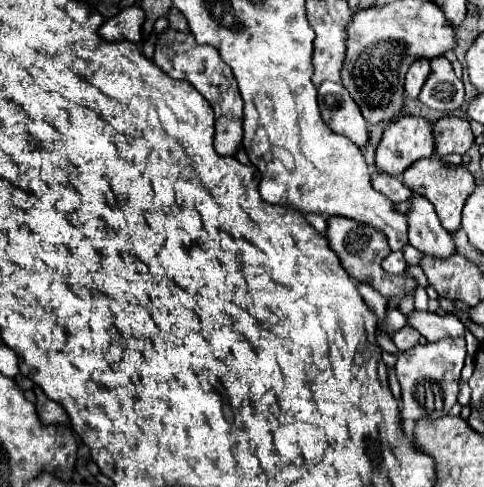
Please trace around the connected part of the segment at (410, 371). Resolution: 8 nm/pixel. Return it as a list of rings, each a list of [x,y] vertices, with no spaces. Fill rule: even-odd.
[[[379,329],[377,343],[383,351],[389,351],[397,357],[395,375],[401,383],[401,417],[403,419],[439,419],[449,413],[449,409],[457,403],[459,393],[459,375],[463,369],[463,361],[467,355],[463,337],[445,337],[445,341],[415,345],[409,351],[399,351],[393,341]]]

